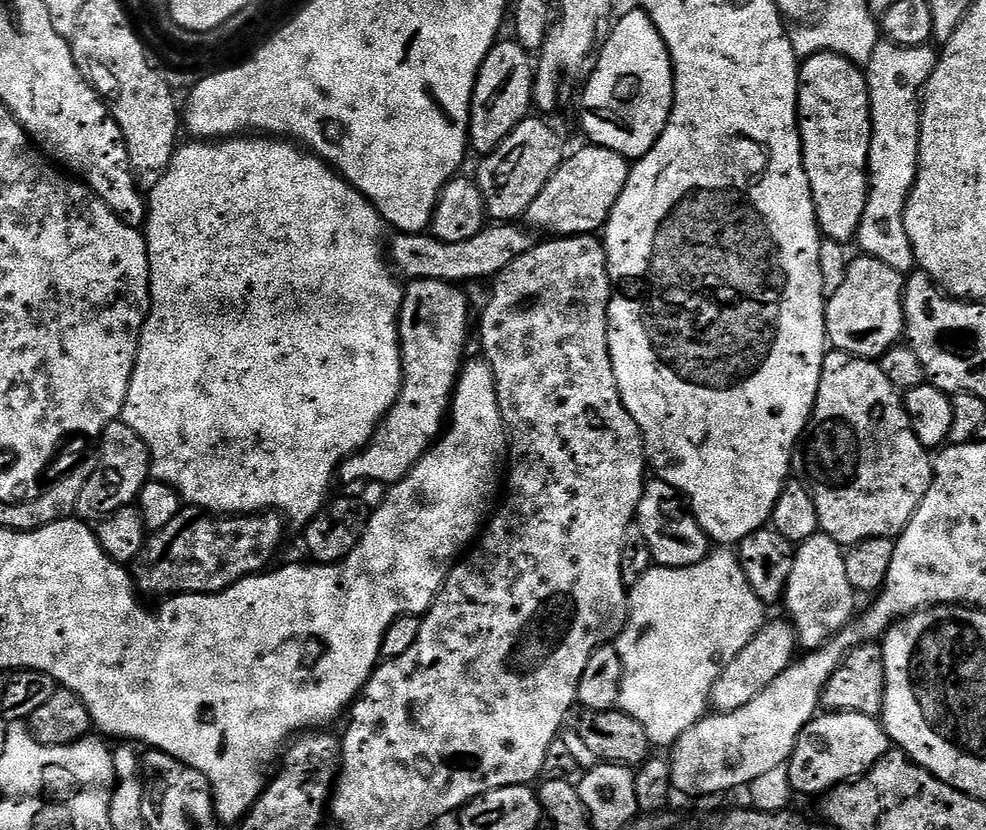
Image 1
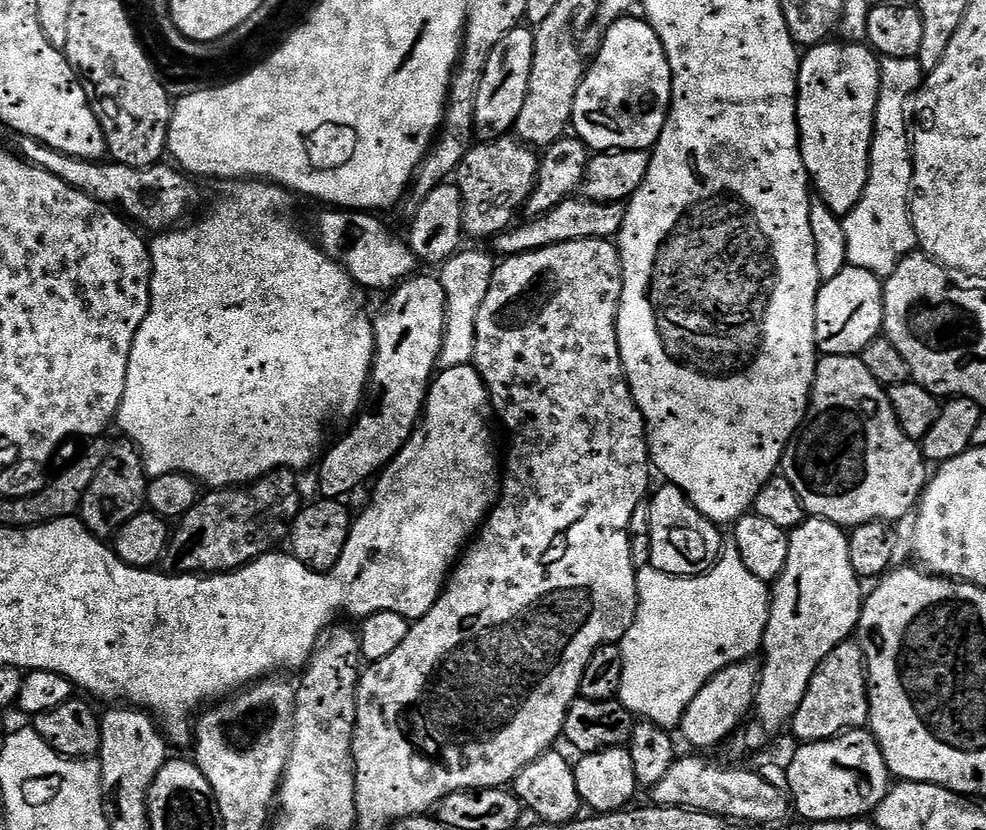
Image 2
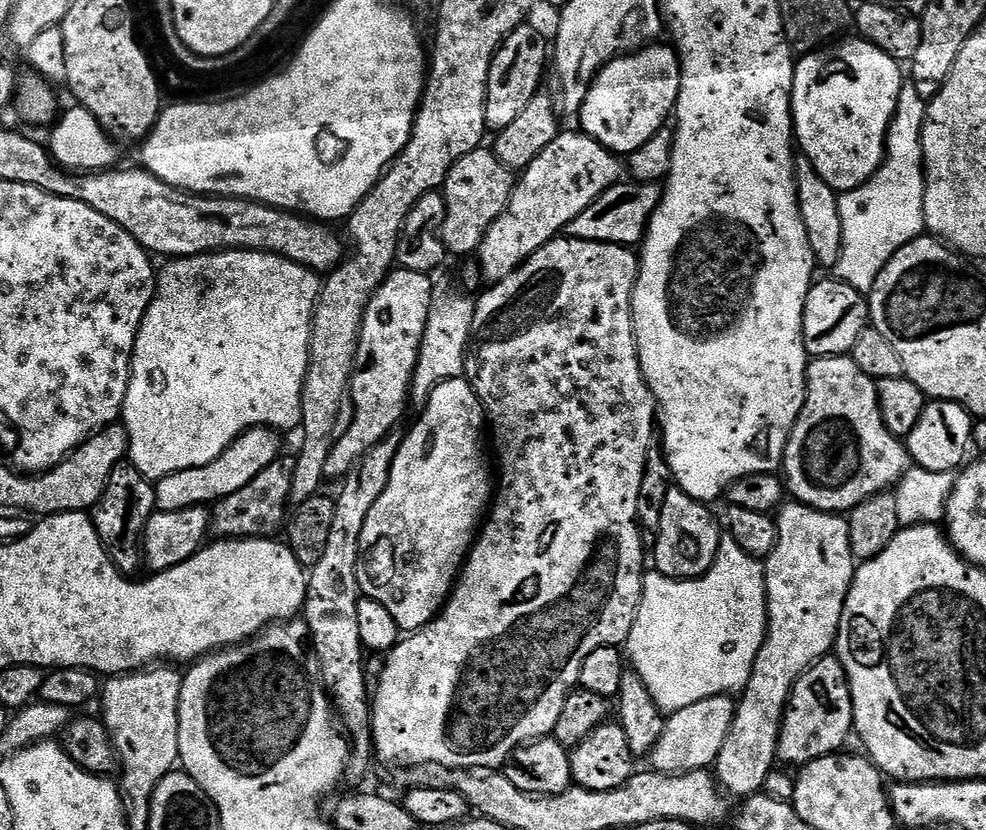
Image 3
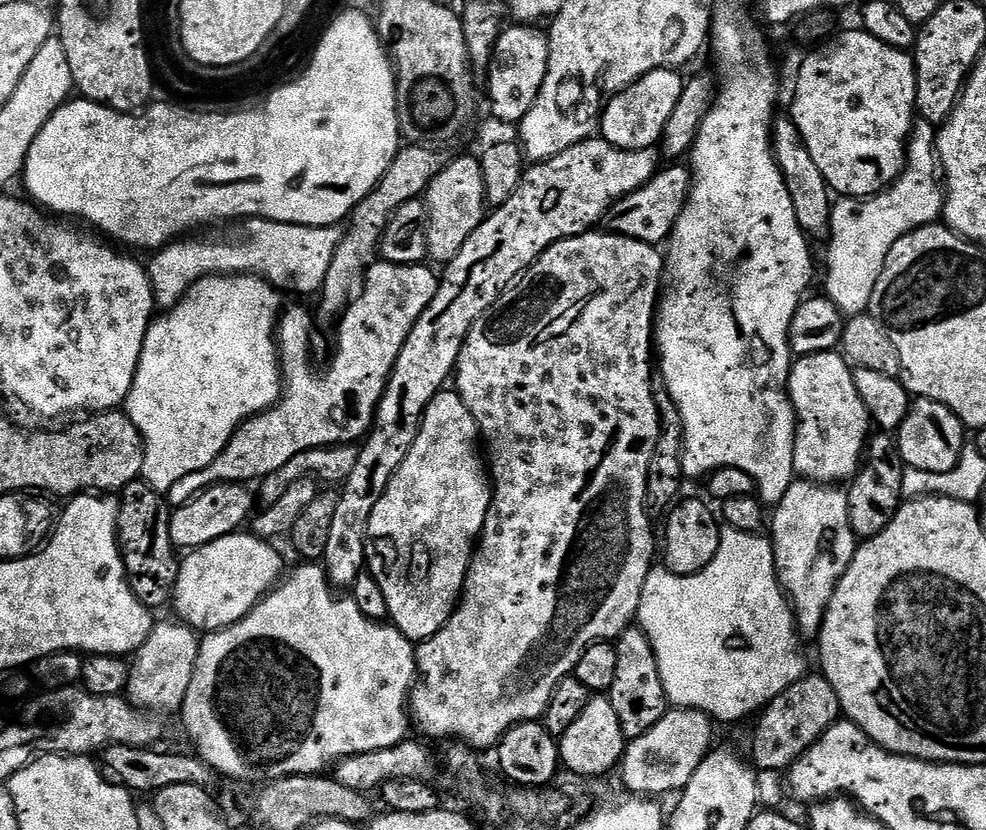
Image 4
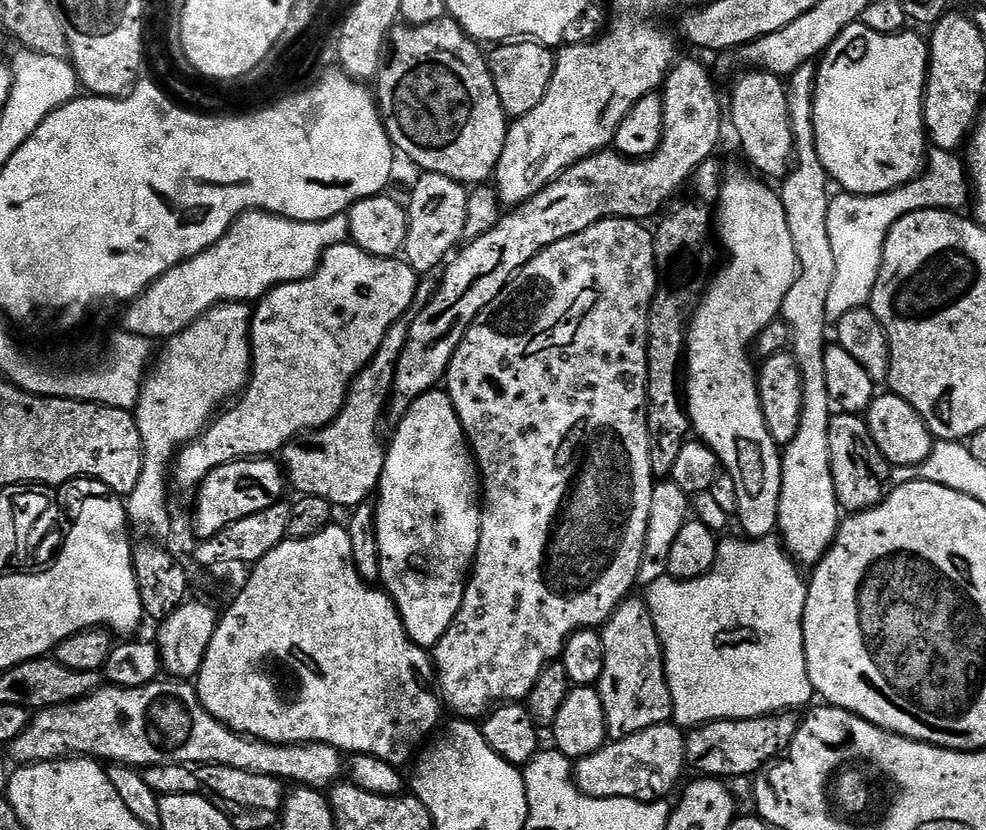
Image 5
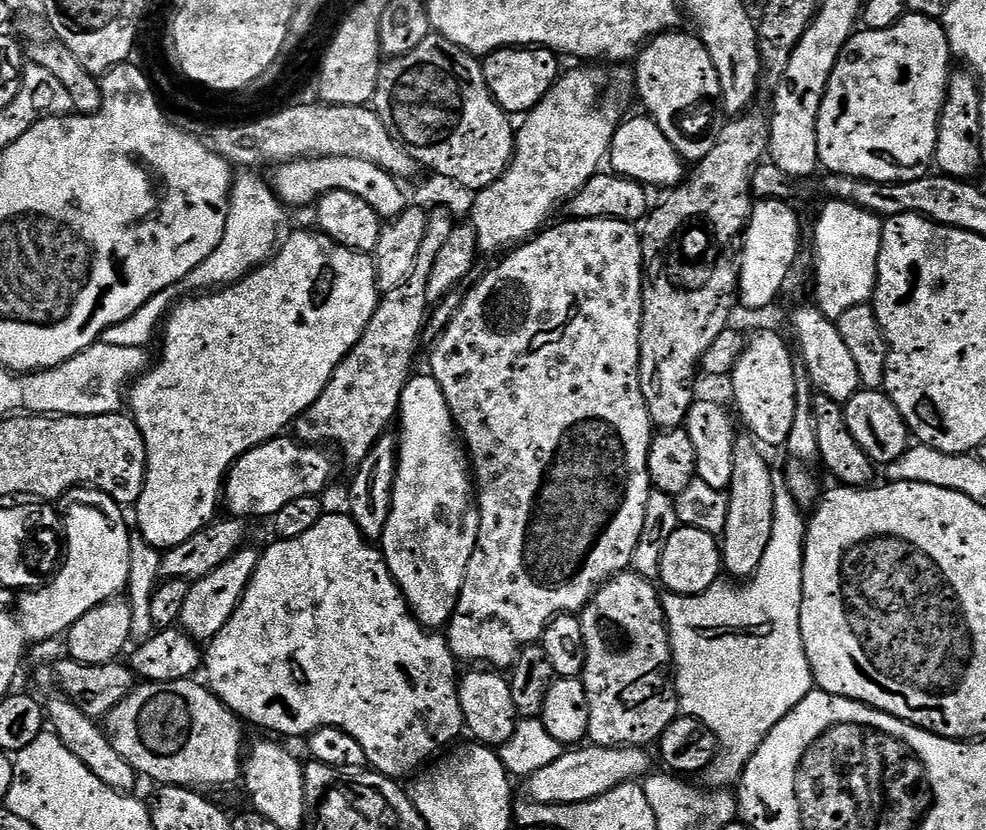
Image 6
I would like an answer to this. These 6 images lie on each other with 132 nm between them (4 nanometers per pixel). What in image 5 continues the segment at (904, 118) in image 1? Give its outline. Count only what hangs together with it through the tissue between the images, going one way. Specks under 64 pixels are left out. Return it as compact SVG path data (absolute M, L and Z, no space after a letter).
M929 151L926 156L926 171L901 188L883 192L877 196L854 196L851 194L833 195L828 202L826 230L830 230L830 247L834 249L834 286L830 286L830 294L826 298L826 318L830 322L838 321L842 314L850 314L850 310L865 307L872 299L872 291L878 282L878 274L882 266L884 243L896 220L900 220L911 212L921 212L927 208L943 208L960 210L964 199L969 199L970 184L966 179L966 168L956 161L957 157L950 152Z

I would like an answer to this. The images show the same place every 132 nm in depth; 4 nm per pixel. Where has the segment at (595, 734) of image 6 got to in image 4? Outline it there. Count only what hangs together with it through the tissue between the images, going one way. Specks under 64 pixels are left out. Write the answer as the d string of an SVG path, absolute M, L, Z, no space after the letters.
M630 626L616 637L614 643L618 654L618 671L614 674L614 686L608 689L606 695L618 713L618 722L622 726L625 741L631 742L646 734L650 726L658 726L660 719L670 711L670 705L648 635L638 626Z

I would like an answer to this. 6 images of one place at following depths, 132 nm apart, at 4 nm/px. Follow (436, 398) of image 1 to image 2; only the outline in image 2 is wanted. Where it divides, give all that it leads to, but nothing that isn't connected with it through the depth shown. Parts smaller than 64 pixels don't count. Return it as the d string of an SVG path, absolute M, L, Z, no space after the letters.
M420 275L403 281L387 297L388 305L381 310L380 317L375 317L376 354L372 357L372 374L368 382L368 405L351 425L352 433L323 453L319 468L324 479L322 496L325 500L348 498L363 480L371 481L383 472L404 449L422 419L428 389L443 348L447 300L435 275Z

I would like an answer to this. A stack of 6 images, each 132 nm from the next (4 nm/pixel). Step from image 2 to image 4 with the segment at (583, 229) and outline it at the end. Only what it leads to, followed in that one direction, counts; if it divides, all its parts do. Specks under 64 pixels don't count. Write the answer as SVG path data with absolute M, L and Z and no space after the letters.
M680 162L669 163L661 167L646 186L614 202L614 206L610 206L610 210L604 215L603 227L614 236L634 238L638 242L657 246L663 245L672 235L672 227L676 225L676 220L685 206L688 189L685 165Z

